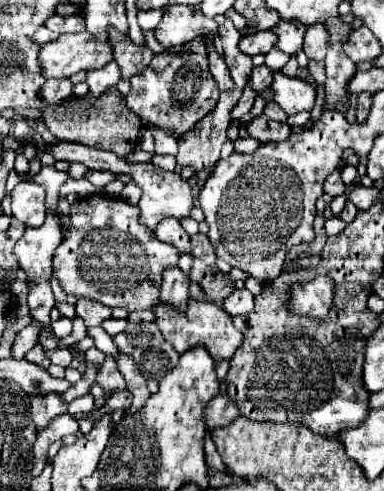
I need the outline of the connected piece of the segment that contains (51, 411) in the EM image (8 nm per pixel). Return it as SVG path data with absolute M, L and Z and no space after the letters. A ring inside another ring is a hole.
M45 394L31 398L31 418L37 430L43 430L55 416L67 414L67 404L59 394Z

